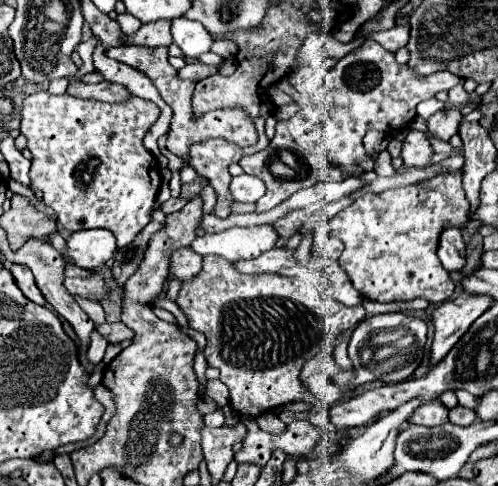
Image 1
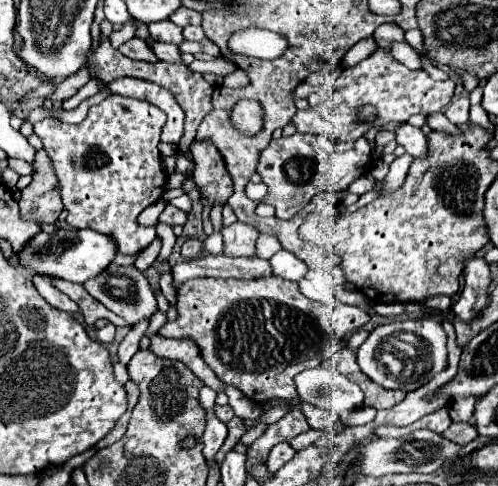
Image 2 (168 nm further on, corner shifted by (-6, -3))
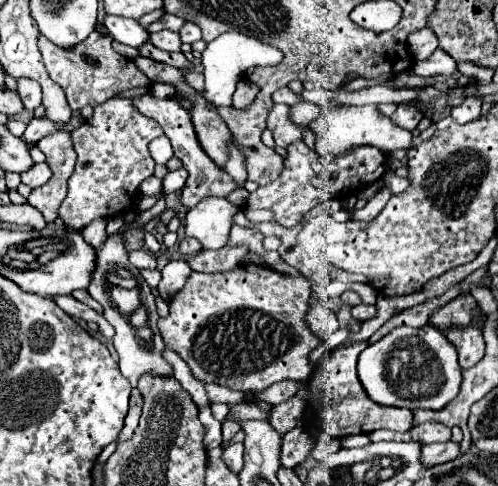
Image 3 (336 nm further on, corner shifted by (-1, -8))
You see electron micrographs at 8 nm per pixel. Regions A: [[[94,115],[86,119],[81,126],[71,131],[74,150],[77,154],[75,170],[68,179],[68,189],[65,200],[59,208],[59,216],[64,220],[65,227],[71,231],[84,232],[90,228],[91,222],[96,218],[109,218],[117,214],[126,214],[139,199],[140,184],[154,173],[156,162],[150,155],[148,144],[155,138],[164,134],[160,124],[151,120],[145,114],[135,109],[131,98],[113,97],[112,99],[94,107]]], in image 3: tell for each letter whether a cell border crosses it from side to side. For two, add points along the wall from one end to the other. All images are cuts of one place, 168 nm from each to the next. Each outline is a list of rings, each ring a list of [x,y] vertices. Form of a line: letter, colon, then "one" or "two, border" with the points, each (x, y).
A: one

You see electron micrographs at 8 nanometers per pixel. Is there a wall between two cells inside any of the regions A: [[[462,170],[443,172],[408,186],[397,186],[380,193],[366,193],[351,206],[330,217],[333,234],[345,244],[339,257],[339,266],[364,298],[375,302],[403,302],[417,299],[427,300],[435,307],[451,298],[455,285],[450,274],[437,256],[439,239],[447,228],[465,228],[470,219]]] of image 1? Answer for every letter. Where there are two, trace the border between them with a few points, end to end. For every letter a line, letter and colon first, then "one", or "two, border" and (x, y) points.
A: one

